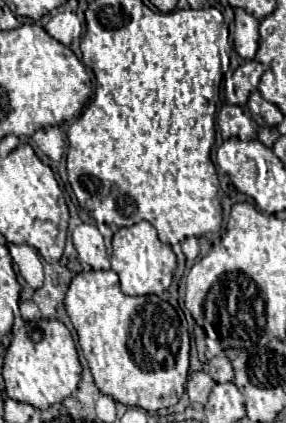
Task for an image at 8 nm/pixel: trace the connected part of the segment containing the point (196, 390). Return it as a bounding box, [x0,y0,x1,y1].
[187,370,215,404]

